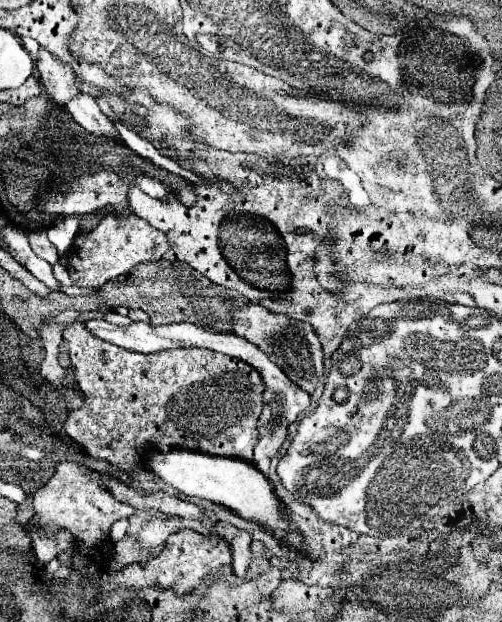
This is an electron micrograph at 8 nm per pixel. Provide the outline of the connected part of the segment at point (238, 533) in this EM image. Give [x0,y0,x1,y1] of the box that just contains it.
[214,521,252,561]

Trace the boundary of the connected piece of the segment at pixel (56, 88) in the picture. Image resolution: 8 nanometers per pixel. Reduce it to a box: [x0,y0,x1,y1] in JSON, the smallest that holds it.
[38,49,80,107]

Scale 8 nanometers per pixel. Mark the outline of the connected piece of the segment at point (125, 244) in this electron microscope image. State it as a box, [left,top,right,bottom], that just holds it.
[40,171,172,289]

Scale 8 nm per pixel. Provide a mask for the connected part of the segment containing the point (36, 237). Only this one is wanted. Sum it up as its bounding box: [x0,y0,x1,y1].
[30,229,58,265]

